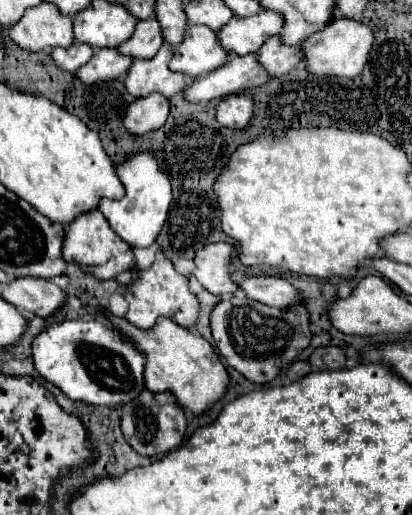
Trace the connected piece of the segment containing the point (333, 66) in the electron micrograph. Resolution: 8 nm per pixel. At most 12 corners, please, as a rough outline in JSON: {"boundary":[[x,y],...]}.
{"boundary":[[353,18],[311,34],[315,76],[359,76],[375,30]]}

